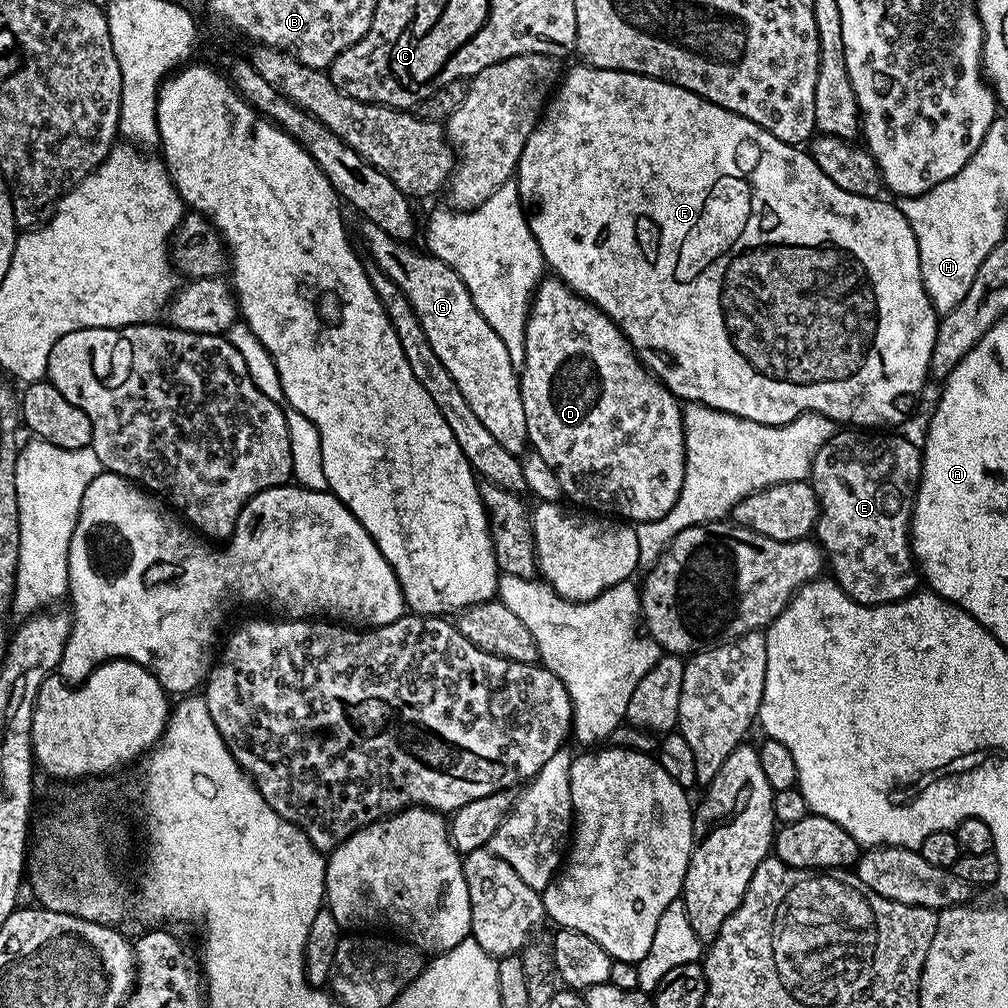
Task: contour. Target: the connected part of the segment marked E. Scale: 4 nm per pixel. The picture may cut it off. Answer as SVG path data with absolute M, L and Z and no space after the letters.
M876 430L836 431L814 454L810 473L820 507L815 543L824 553L836 587L854 604L898 604L917 591L910 525L922 452L904 436L880 434Z

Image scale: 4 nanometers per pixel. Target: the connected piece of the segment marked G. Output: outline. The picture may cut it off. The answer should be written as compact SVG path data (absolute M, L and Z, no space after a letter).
M364 220L360 232L368 243L368 252L372 255L375 267L398 286L398 290L410 302L434 354L450 370L450 378L458 382L458 390L470 402L470 410L494 438L510 454L520 456L529 447L526 430L526 410L522 410L520 377L517 365L512 363L502 338L490 330L490 322L478 314L470 290L458 278L458 274L449 264L442 262L427 251L415 252L411 243L396 240L386 230L374 226L374 222Z

